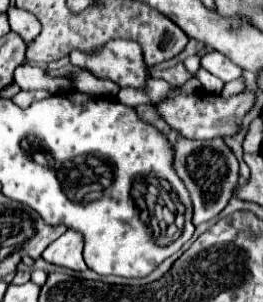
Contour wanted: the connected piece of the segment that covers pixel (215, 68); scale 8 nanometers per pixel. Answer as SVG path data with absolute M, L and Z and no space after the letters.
M215 50L201 56L201 66L205 70L209 70L211 74L215 74L217 78L221 78L223 82L231 82L231 80L237 80L241 76L241 68L237 64L233 64L227 56L223 56Z

